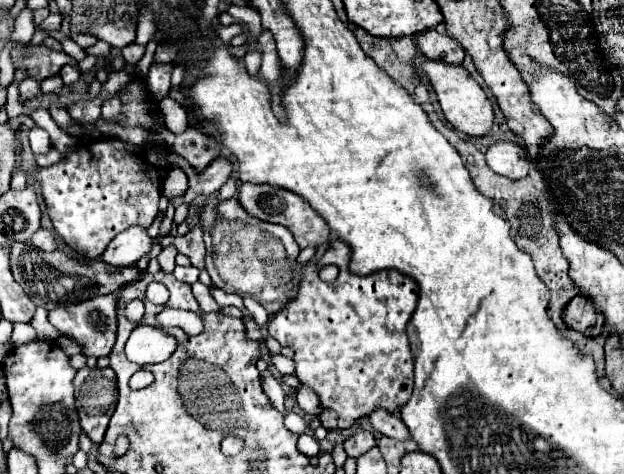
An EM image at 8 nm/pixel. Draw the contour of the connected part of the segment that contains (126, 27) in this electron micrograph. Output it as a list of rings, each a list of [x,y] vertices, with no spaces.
[[[118,19],[106,25],[92,25],[90,33],[98,39],[118,47],[118,45],[130,45],[136,39],[136,23],[132,19]]]

